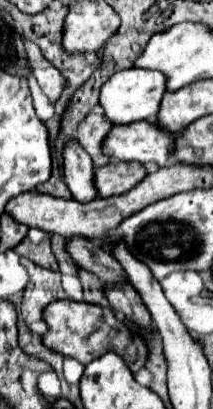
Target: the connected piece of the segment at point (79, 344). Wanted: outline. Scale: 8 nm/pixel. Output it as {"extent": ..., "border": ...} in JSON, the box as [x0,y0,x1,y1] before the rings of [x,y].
{"extent":[43,299,147,373],"border":[[[63,299],[63,301],[49,303],[45,307],[43,321],[47,323],[47,331],[43,335],[43,345],[47,349],[51,349],[53,353],[73,357],[83,365],[87,365],[89,361],[97,359],[109,351],[123,357],[123,361],[127,363],[131,373],[137,373],[147,361],[147,347],[145,347],[143,339],[137,335],[131,335],[127,331],[127,327],[119,319],[115,319],[113,311],[107,307]]]}

